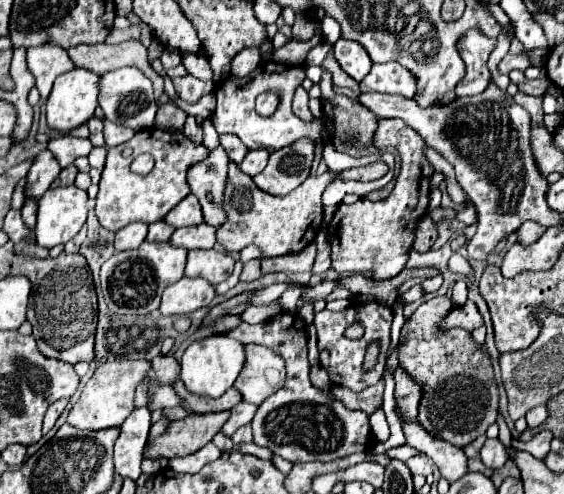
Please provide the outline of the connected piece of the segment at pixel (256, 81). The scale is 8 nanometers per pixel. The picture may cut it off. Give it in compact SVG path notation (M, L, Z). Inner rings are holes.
M265 61L261 63L253 73L238 78L229 76L223 80L220 87L216 88L215 97L217 97L217 105L211 117L213 127L217 129L217 133L233 133L237 135L247 149L269 149L269 151L277 151L281 147L287 147L291 143L295 143L301 137L311 137L313 141L321 139L321 123L319 119L313 119L313 123L305 123L299 117L293 115L291 111L291 101L295 95L295 89L303 83L305 79L305 67L297 65L281 65L275 61ZM267 89L279 91L281 95L281 103L279 109L273 113L273 117L267 119L255 119L255 97Z

